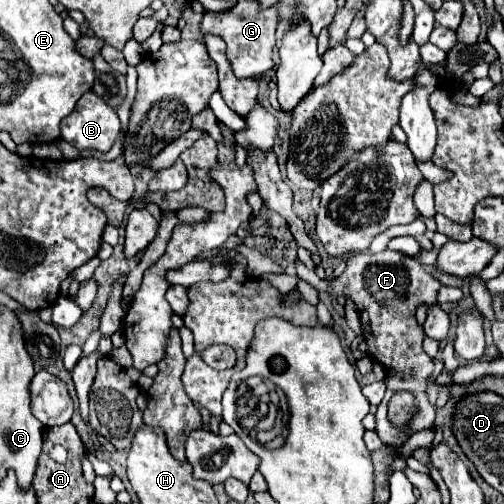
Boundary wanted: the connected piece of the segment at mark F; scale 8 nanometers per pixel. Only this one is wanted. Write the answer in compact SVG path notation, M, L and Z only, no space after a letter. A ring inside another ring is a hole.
M397 251L351 255L347 259L347 269L333 283L321 281L317 277L317 273L309 271L299 259L295 261L295 267L297 267L297 275L301 279L309 281L317 291L345 295L345 287L347 287L351 299L355 301L359 315L365 319L365 313L367 313L369 321L361 321L361 327L363 327L363 337L369 345L369 353L375 361L379 361L389 371L387 373L387 393L375 413L375 417L377 417L375 431L385 445L401 449L403 443L413 433L429 429L435 421L435 407L427 401L427 395L425 395L425 387L427 387L425 383L433 371L433 361L421 347L425 333L423 333L423 327L417 325L417 321L413 317L415 317L415 309L419 305L437 303L437 291L439 291L441 283L437 279L433 279L415 257L409 257L409 255L403 255ZM397 391L409 391L409 393L413 393L413 397L417 401L417 411L413 413L411 423L409 423L411 433L399 433L397 427L387 417L387 403Z

